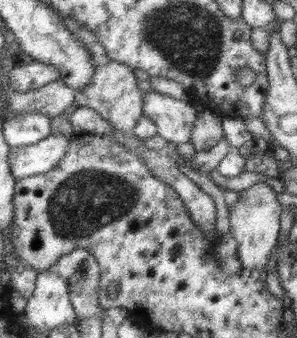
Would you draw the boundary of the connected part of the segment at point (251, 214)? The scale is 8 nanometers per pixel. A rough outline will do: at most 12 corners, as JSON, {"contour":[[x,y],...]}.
{"contour":[[266,183],[228,208],[241,268],[262,270],[281,205]]}

